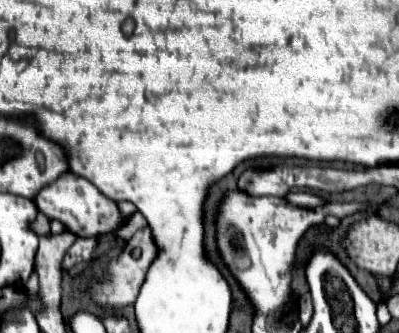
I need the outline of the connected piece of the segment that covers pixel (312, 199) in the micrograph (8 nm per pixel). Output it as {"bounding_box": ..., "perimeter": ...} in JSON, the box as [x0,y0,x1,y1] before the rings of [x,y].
{"bounding_box":[288,193,326,205],"perimeter":[[[298,193],[298,195],[288,195],[290,201],[298,201],[300,205],[322,205],[326,203],[324,199],[316,197],[316,195],[308,195],[308,193]]]}

